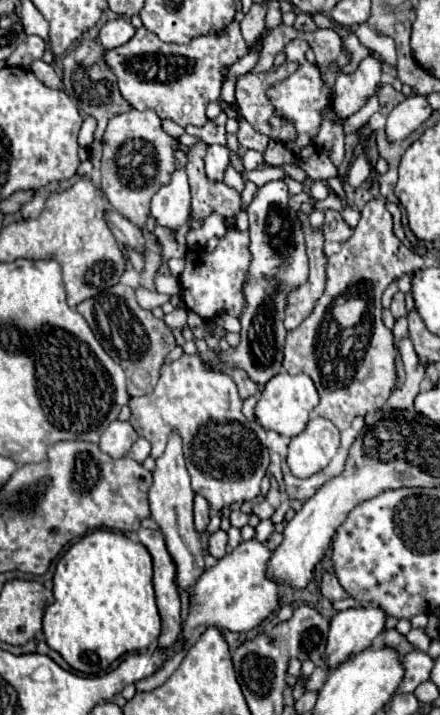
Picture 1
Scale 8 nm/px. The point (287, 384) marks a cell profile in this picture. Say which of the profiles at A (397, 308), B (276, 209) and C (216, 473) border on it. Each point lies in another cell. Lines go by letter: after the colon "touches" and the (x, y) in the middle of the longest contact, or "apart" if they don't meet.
A: apart
B: touches (271, 378)
C: touches (261, 425)

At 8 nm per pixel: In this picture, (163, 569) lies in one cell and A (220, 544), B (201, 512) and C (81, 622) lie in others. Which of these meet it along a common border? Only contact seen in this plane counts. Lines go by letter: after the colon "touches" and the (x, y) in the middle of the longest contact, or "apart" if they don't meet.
A: apart
B: apart
C: touches (152, 586)

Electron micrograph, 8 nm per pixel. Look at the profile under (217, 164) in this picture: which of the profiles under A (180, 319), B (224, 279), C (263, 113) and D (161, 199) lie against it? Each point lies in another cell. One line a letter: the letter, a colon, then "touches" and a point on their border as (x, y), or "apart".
A: apart
B: apart
C: apart
D: apart

